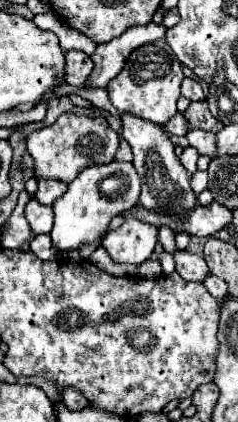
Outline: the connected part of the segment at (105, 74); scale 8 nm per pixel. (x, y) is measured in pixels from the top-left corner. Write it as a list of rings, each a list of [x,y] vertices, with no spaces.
[[[151,21],[149,25],[135,25],[133,29],[127,29],[121,37],[115,37],[109,43],[97,45],[95,53],[91,55],[95,67],[93,73],[87,77],[85,89],[99,89],[99,87],[105,89],[107,83],[119,75],[129,53],[139,45],[165,37],[165,29],[167,29],[165,25],[155,25]]]

